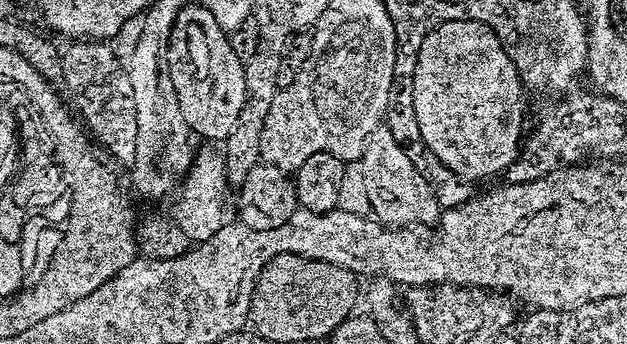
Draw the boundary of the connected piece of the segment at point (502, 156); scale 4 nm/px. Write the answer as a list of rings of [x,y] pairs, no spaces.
[[[460,19],[457,21],[447,21],[439,25],[421,43],[419,52],[419,62],[415,68],[415,79],[409,90],[409,96],[415,100],[415,121],[419,124],[419,133],[423,136],[423,141],[427,144],[427,149],[448,169],[451,173],[456,173],[459,177],[464,177],[467,181],[483,181],[486,177],[495,177],[506,174],[507,168],[518,159],[521,142],[525,137],[525,125],[523,129],[523,97],[525,90],[523,82],[519,79],[519,72],[515,69],[515,64],[509,59],[509,55],[503,50],[503,44],[497,40],[492,29],[484,25],[481,21],[474,19]]]

